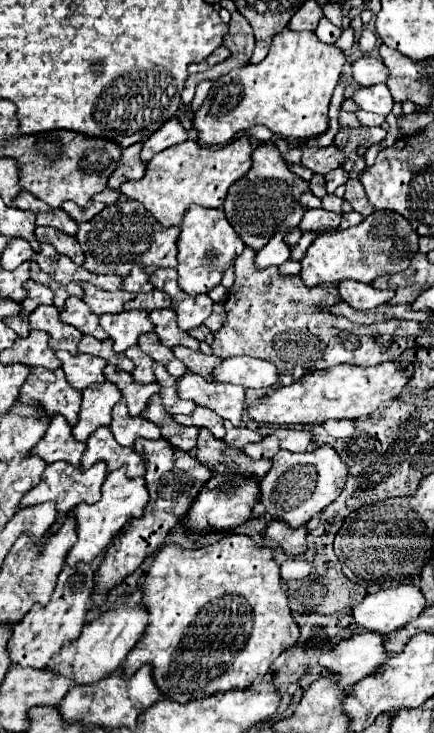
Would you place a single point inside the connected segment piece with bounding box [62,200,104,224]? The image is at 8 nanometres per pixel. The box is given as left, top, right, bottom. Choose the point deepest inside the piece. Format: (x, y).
(79, 214)

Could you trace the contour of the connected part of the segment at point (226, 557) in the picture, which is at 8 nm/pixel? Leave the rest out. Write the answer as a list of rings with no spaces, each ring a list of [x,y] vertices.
[[[242,534],[224,536],[224,538],[220,538],[216,544],[204,546],[204,548],[198,548],[198,550],[182,550],[182,548],[176,546],[176,544],[164,546],[162,550],[156,552],[154,562],[152,562],[150,568],[144,572],[142,586],[144,586],[142,606],[144,606],[144,610],[148,612],[148,626],[146,626],[144,634],[140,636],[140,640],[136,642],[134,650],[126,656],[126,660],[124,660],[124,664],[122,664],[122,676],[124,676],[124,678],[130,678],[140,666],[150,664],[150,666],[152,666],[152,672],[154,672],[154,674],[152,674],[152,676],[154,676],[154,682],[156,682],[158,690],[162,692],[162,696],[164,696],[164,698],[170,698],[170,700],[176,700],[176,702],[180,702],[180,704],[186,704],[186,702],[196,700],[196,698],[214,696],[214,694],[218,694],[218,692],[244,690],[246,686],[252,684],[254,678],[264,676],[264,674],[268,672],[270,664],[272,664],[284,650],[288,650],[290,646],[294,646],[296,640],[298,640],[298,636],[300,636],[300,630],[298,630],[298,626],[294,624],[292,614],[290,614],[290,608],[288,608],[286,590],[282,588],[280,566],[272,560],[272,550],[270,550],[270,548],[258,548],[258,546],[254,546],[254,544],[252,544],[252,538],[242,536]]]

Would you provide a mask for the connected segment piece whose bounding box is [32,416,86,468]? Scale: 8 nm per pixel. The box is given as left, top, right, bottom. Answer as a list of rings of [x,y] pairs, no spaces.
[[[56,416],[50,420],[42,440],[32,448],[32,454],[42,458],[46,464],[64,460],[74,468],[78,468],[84,450],[86,450],[86,444],[74,440],[72,428],[68,426],[68,422],[62,416]]]

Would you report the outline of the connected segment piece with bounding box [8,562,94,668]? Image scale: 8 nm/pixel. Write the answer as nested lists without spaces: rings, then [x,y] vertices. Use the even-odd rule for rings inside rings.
[[[78,562],[74,568],[64,566],[56,590],[48,602],[46,608],[34,606],[18,624],[12,626],[12,636],[8,640],[8,656],[12,664],[24,666],[24,668],[46,668],[48,660],[60,652],[60,648],[76,638],[80,634],[80,628],[84,626],[84,618],[88,612],[90,596],[94,590],[94,570],[90,564]]]

